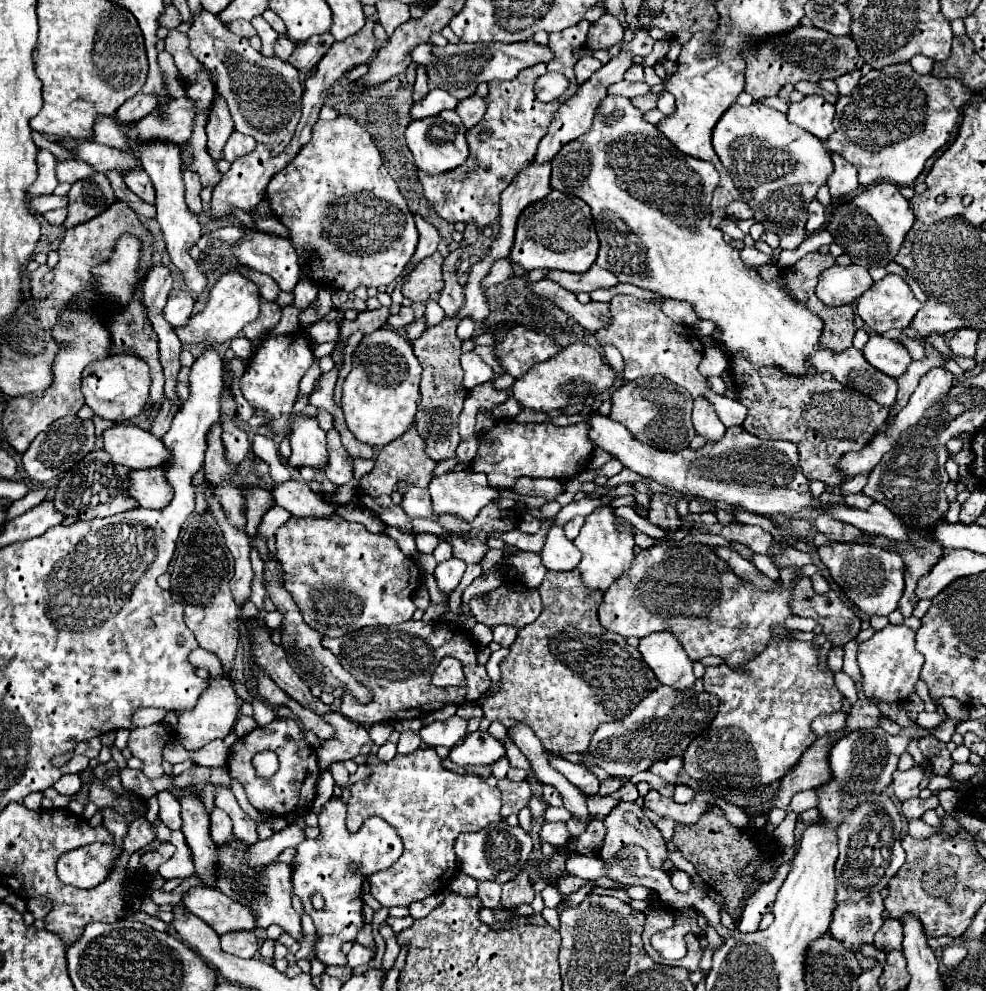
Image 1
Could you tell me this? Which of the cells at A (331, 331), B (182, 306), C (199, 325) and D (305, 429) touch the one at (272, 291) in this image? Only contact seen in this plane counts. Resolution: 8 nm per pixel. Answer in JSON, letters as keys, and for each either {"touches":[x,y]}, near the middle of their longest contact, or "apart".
{"A":"apart","B":"apart","C":{"touches":[250,280]},"D":"apart"}

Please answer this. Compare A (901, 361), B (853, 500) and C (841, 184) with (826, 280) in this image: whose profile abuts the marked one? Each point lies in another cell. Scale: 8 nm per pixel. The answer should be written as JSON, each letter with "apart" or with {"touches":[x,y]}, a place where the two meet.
{"A":"apart","B":"apart","C":"apart"}

